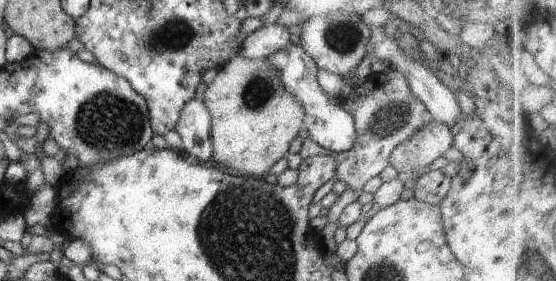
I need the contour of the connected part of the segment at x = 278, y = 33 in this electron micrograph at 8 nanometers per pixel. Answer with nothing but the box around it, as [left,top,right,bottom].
[238,22,296,61]

